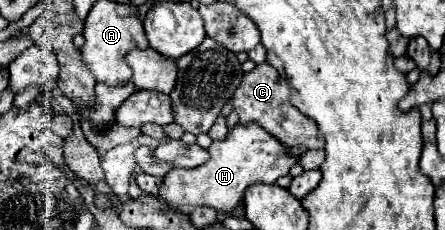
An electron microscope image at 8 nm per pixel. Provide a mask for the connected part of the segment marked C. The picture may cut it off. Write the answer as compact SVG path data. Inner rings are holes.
M262 62L252 72L244 74L242 84L236 88L236 92L232 96L232 106L234 106L234 112L240 118L240 124L252 124L252 122L256 122L268 134L272 134L276 140L280 140L284 146L306 146L310 150L322 148L324 140L318 134L316 122L312 122L308 116L300 114L290 104L290 98L288 96L290 96L288 82L276 72L276 68L272 68L268 62ZM286 130L300 130L300 134L296 138L292 138L292 136L286 134Z

